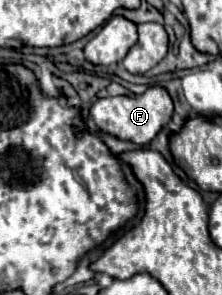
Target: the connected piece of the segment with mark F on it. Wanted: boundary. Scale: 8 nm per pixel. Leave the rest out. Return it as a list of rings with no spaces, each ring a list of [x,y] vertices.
[[[150,86],[144,94],[138,96],[108,96],[98,98],[90,108],[90,118],[98,126],[100,132],[112,134],[120,140],[130,140],[136,144],[150,142],[160,128],[172,118],[172,98],[166,88]]]

